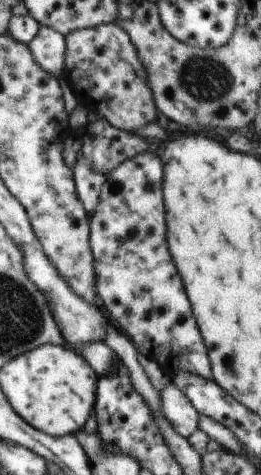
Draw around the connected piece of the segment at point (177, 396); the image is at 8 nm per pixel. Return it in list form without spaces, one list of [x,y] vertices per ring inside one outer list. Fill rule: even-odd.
[[[173,380],[160,391],[160,395],[164,415],[181,436],[189,438],[200,429],[200,412]]]

